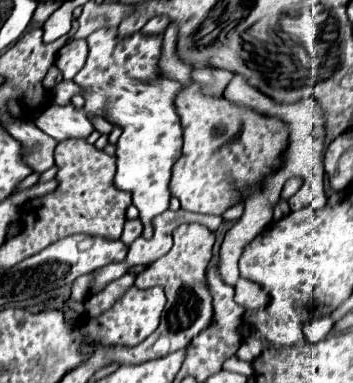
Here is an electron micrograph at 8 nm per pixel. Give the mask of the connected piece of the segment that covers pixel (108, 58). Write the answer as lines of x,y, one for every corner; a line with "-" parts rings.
100,28
96,32
92,32
88,38
88,60
84,64
84,68
74,76
74,82
80,84
86,94
86,104
82,110
74,110
72,106
48,106
46,110
40,112
38,118
34,118
34,124
50,134
56,140
66,140
66,138
86,138
94,128
88,122
88,114
96,114
96,116
104,116
106,120
118,124
122,128
122,134
118,138
118,150
116,150
116,158
118,158
118,170
116,170
116,186
120,190
130,190
132,194
132,202
134,206
140,210
140,220
144,224
142,230
142,238
152,238
152,220
154,216
162,214
164,210
168,210
168,202
170,202
170,190
168,190
168,182
170,182
170,170
174,166
174,162
180,156
180,148
182,148
182,128
180,128
180,120
176,116
174,110
174,96
178,94
180,86
172,80
160,80
158,72
156,72
156,64
158,64
158,56
160,56
160,48
162,48
162,36
144,36
144,34
134,34
130,38
120,40
116,36
116,28

